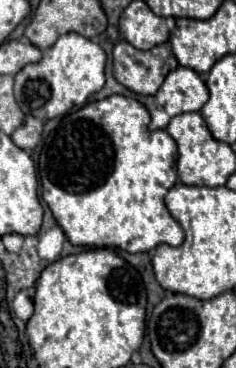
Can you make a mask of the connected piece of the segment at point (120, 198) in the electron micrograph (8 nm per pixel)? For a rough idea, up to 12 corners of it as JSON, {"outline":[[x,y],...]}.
{"outline":[[136,99],[60,119],[38,161],[72,245],[184,241],[176,141]]}

